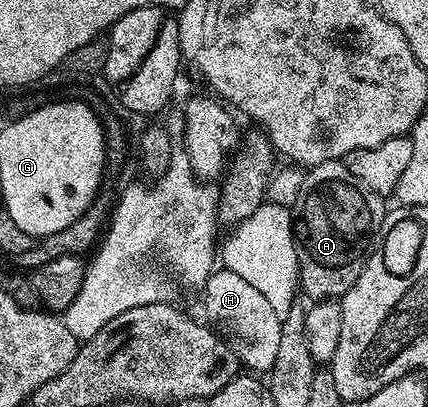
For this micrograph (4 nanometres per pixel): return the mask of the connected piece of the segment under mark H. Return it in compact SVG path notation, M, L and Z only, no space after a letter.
M221 267L214 270L203 284L203 305L206 318L220 331L240 364L252 372L270 372L277 359L281 342L282 320L277 317L270 302L256 288L232 270Z

